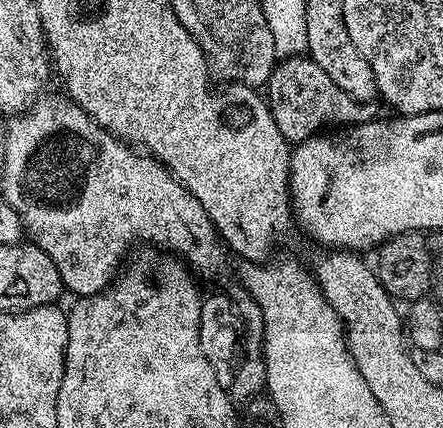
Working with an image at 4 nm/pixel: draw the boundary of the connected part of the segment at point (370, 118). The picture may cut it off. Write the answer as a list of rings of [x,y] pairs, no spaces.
[[[308,56],[287,58],[279,61],[270,74],[268,83],[268,105],[276,128],[291,144],[297,144],[309,138],[321,135],[325,126],[345,128],[359,126],[362,122],[373,122],[379,117],[379,103],[361,102],[348,92],[343,92],[335,82]]]

